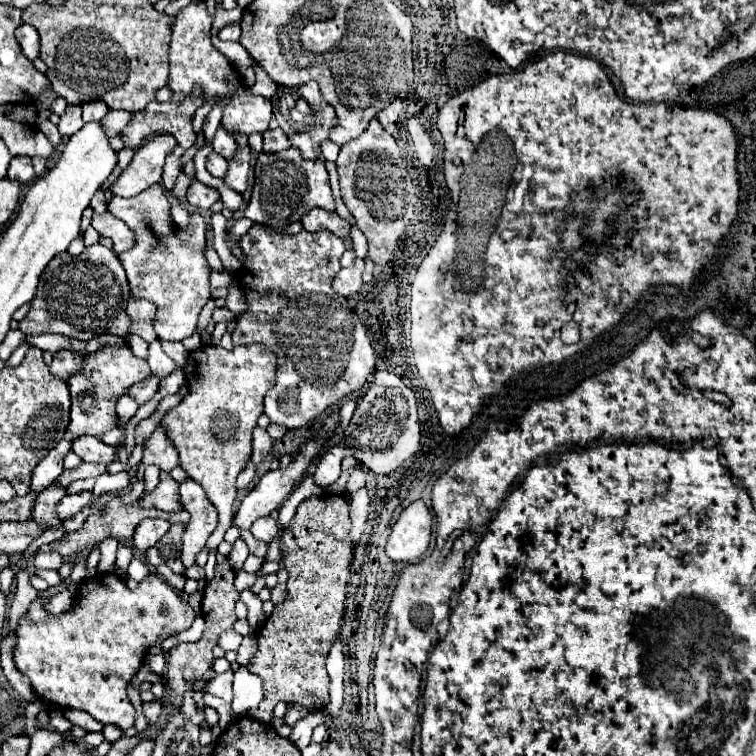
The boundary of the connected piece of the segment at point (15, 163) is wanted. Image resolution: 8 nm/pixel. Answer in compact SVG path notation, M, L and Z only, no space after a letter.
M16 156L12 158L10 162L10 168L8 168L8 178L10 180L16 180L20 184L28 184L34 180L34 168L32 168L32 160L28 156Z

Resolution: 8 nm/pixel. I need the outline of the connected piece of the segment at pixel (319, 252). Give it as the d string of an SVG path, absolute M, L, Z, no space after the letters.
M254 224L240 238L240 248L246 254L244 270L248 274L242 274L242 278L238 276L238 280L250 310L236 322L232 340L234 344L264 344L276 354L276 386L266 394L264 414L270 418L270 422L282 428L302 428L326 408L360 394L368 374L374 370L374 348L366 336L366 328L350 310L346 298L336 294L330 286L332 278L340 270L340 256L346 250L344 240L332 236L332 232L306 230L296 236L284 236L268 232L262 224Z

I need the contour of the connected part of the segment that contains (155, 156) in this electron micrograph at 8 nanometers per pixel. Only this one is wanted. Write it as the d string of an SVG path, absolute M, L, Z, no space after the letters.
M168 134L152 136L146 140L134 154L134 160L130 166L120 174L120 178L112 184L112 192L116 196L132 198L152 184L158 184L162 180L162 168L168 152L176 148L176 138Z

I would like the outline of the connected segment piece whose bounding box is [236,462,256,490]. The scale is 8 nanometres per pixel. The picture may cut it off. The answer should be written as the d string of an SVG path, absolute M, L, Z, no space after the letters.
M250 462L250 464L248 464L248 466L238 474L238 478L236 478L236 488L238 488L238 490L242 490L244 486L248 486L248 484L252 482L254 474L256 474L256 468L254 468L254 464Z

